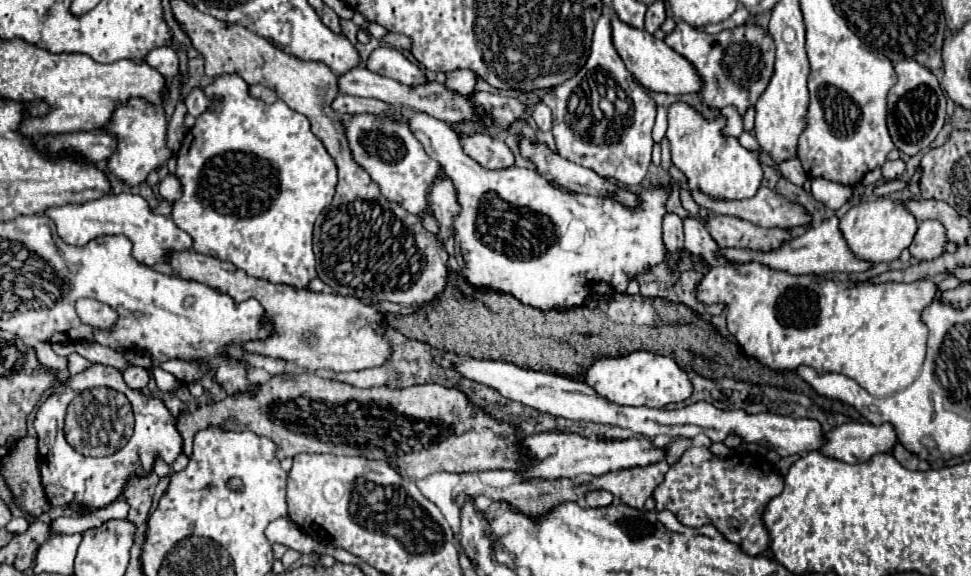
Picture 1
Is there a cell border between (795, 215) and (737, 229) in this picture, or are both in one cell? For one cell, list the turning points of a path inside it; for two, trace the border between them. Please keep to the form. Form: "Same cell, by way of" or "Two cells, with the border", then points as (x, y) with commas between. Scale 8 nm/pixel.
Two cells, with the border (715, 215), (734, 216), (741, 220), (747, 220), (747, 222), (757, 226), (782, 228), (791, 231)

